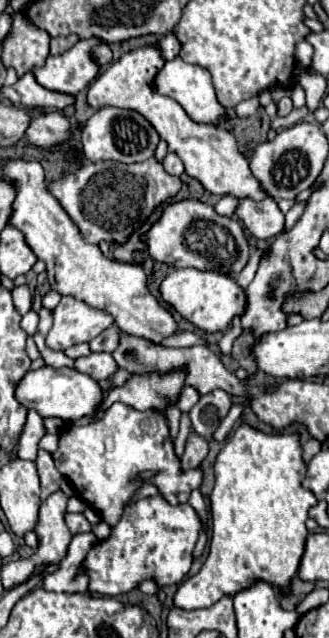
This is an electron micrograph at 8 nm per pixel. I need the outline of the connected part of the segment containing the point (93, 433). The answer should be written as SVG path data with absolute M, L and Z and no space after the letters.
M113 404L99 422L93 422L93 424L87 424L87 426L69 426L69 428L65 428L65 432L59 438L59 448L53 452L53 460L55 460L57 470L63 476L67 476L67 480L73 484L77 496L87 500L87 504L91 508L95 508L99 512L99 516L109 526L115 526L119 522L119 516L123 514L123 508L127 506L129 496L143 484L143 482L133 480L137 472L155 470L157 476L153 480L149 480L149 482L155 484L161 490L163 498L169 504L187 502L189 492L193 488L199 488L201 480L203 480L200 467L187 470L187 472L181 470L180 459L175 454L175 444L173 444L171 434L169 434L169 424L167 424L167 420L163 418L161 412L157 412L157 410L139 412L135 408L127 408L125 404Z

